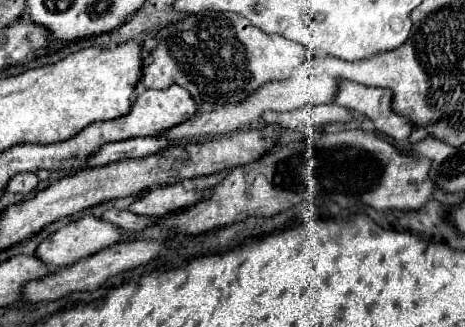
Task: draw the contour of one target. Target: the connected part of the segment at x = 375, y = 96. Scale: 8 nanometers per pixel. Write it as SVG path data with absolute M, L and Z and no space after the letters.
M341 81L335 103L355 113L367 115L373 121L375 129L393 137L395 141L407 141L413 131L413 127L407 123L405 117L399 117L397 113L393 113L389 89Z

